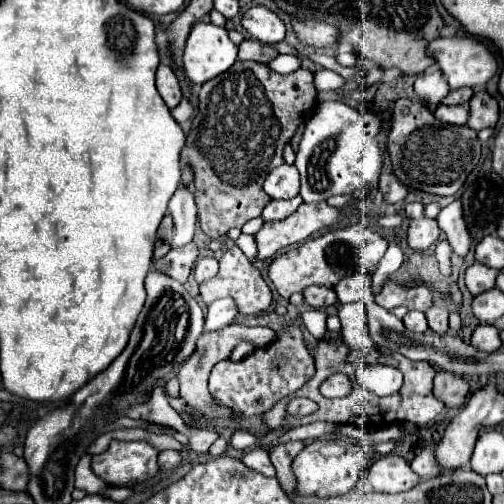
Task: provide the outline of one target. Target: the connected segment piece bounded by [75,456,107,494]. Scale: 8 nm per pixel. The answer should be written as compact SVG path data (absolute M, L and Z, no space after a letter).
M83 456L77 464L75 470L75 486L79 490L85 490L89 494L99 494L103 488L107 488L105 482L101 482L93 472L91 472L91 456Z

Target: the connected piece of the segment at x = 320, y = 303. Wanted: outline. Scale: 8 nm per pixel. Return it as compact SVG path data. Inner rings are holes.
M309 286L303 290L303 296L309 305L317 309L333 306L337 302L335 290L325 286Z

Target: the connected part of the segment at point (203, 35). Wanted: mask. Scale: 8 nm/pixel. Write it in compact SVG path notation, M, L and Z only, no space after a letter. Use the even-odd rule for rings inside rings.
M197 22L187 38L183 64L191 82L201 86L203 82L229 70L237 60L237 46L231 42L227 28Z

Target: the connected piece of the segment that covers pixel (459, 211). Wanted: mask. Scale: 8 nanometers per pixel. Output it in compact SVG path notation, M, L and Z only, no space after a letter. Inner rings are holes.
M461 198L447 204L439 212L437 222L439 222L439 228L445 232L453 252L457 256L465 256L469 252L469 248L471 248L471 234L469 234L467 222L463 218L463 202L461 202Z

